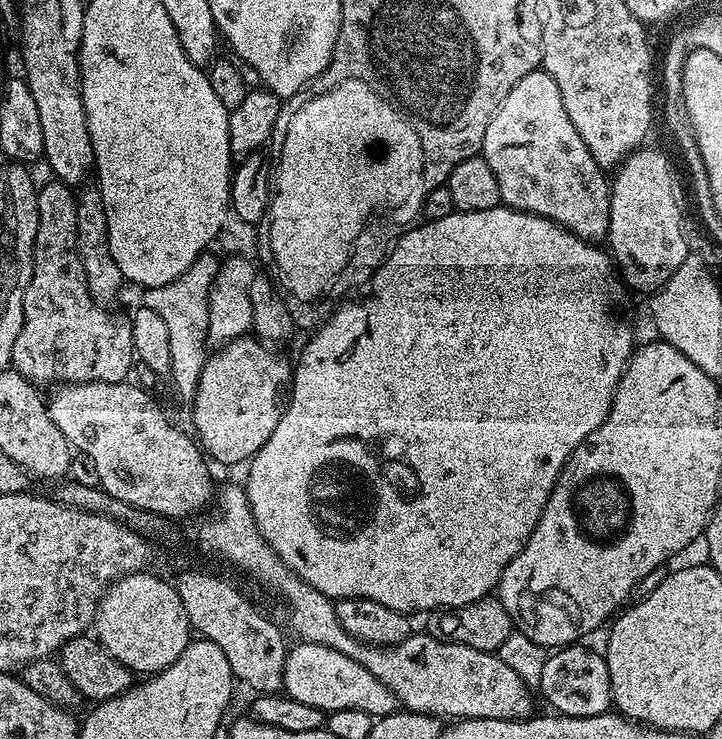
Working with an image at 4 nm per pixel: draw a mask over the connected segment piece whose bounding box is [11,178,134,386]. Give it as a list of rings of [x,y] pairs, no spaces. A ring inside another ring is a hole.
[[[55,178],[49,181],[49,184],[41,183],[36,193],[38,234],[32,248],[32,277],[26,286],[24,321],[22,330],[18,330],[18,342],[14,342],[11,367],[37,386],[86,382],[119,384],[129,379],[128,371],[134,365],[132,321],[127,315],[111,316],[107,307],[92,299],[80,255],[76,253],[76,196],[69,185]]]

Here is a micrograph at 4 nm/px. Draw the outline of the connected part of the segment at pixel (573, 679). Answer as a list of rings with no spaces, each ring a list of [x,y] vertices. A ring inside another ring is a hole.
[[[568,645],[547,655],[538,690],[542,692],[555,713],[568,717],[594,717],[609,711],[612,704],[607,657],[582,646]]]

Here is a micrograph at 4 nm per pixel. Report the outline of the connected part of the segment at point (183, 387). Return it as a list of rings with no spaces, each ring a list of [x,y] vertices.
[[[210,252],[200,255],[180,278],[165,287],[147,289],[142,298],[143,305],[160,315],[167,327],[171,362],[169,377],[184,404],[190,404],[196,396],[197,382],[206,359],[203,346],[208,342],[209,290],[220,269],[219,259],[212,255]]]

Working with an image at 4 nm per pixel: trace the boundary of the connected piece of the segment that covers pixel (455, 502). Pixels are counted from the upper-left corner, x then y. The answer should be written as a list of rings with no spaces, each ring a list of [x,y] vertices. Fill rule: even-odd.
[[[507,206],[478,210],[477,212],[457,210],[451,212],[446,218],[420,222],[409,228],[397,242],[388,261],[378,269],[371,279],[371,287],[376,287],[372,296],[365,295],[361,298],[357,308],[353,311],[348,310],[345,306],[337,307],[332,315],[316,328],[317,332],[305,342],[304,349],[300,352],[300,361],[297,362],[296,373],[292,376],[292,397],[289,400],[287,397],[286,407],[281,411],[278,426],[274,426],[274,434],[270,434],[270,438],[266,438],[266,442],[247,465],[247,468],[249,467],[248,481],[243,481],[242,484],[250,502],[250,510],[254,514],[254,522],[258,526],[262,538],[266,538],[266,542],[272,547],[276,557],[299,580],[304,580],[310,586],[314,586],[314,590],[318,590],[333,602],[346,598],[370,598],[370,602],[382,602],[382,606],[390,606],[390,610],[405,614],[413,614],[412,612],[427,614],[442,608],[466,606],[470,602],[485,599],[489,594],[497,591],[506,566],[510,566],[512,559],[526,546],[530,534],[534,534],[534,526],[538,526],[538,518],[542,518],[542,510],[546,506],[546,502],[558,482],[558,474],[566,466],[570,454],[574,454],[576,447],[587,436],[594,434],[594,430],[598,430],[598,426],[602,426],[602,422],[606,422],[612,409],[612,399],[616,393],[616,387],[623,378],[624,370],[628,367],[628,359],[632,357],[634,351],[632,324],[628,321],[627,300],[629,293],[614,267],[611,255],[603,247],[601,248],[591,240],[583,240],[574,233],[567,232],[553,220],[535,216],[532,212],[519,212]]]

